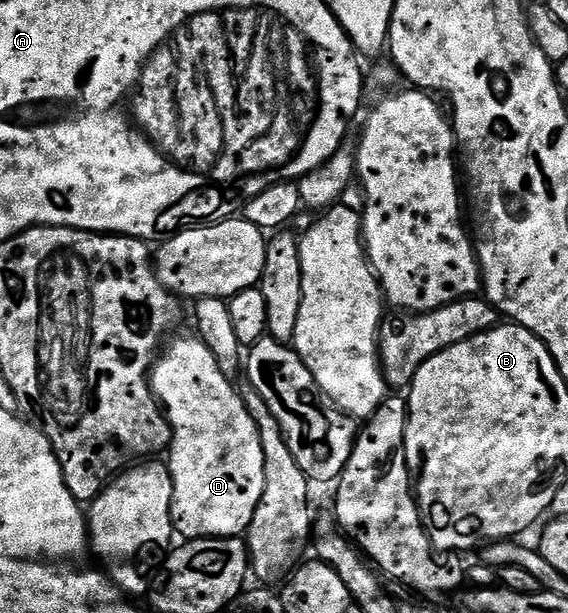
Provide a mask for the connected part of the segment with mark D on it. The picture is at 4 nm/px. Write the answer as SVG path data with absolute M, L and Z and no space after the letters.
M195 335L179 337L169 345L158 354L155 364L151 366L149 380L151 392L171 424L171 443L165 464L173 483L171 523L174 532L178 536L180 533L183 539L239 537L246 534L250 527L265 490L265 454L261 437L232 378L217 367L213 351L209 351L209 347L205 347L205 343Z

